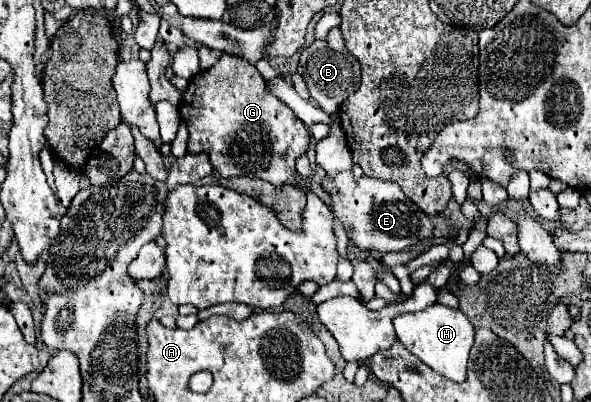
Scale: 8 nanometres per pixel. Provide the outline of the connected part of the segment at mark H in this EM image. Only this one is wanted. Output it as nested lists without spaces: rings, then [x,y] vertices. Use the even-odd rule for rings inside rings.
[[[433,304],[415,314],[399,314],[393,324],[399,340],[407,340],[407,350],[419,360],[423,360],[431,370],[443,374],[453,382],[465,380],[465,368],[469,350],[473,346],[475,328],[461,310],[453,310],[443,304]]]

